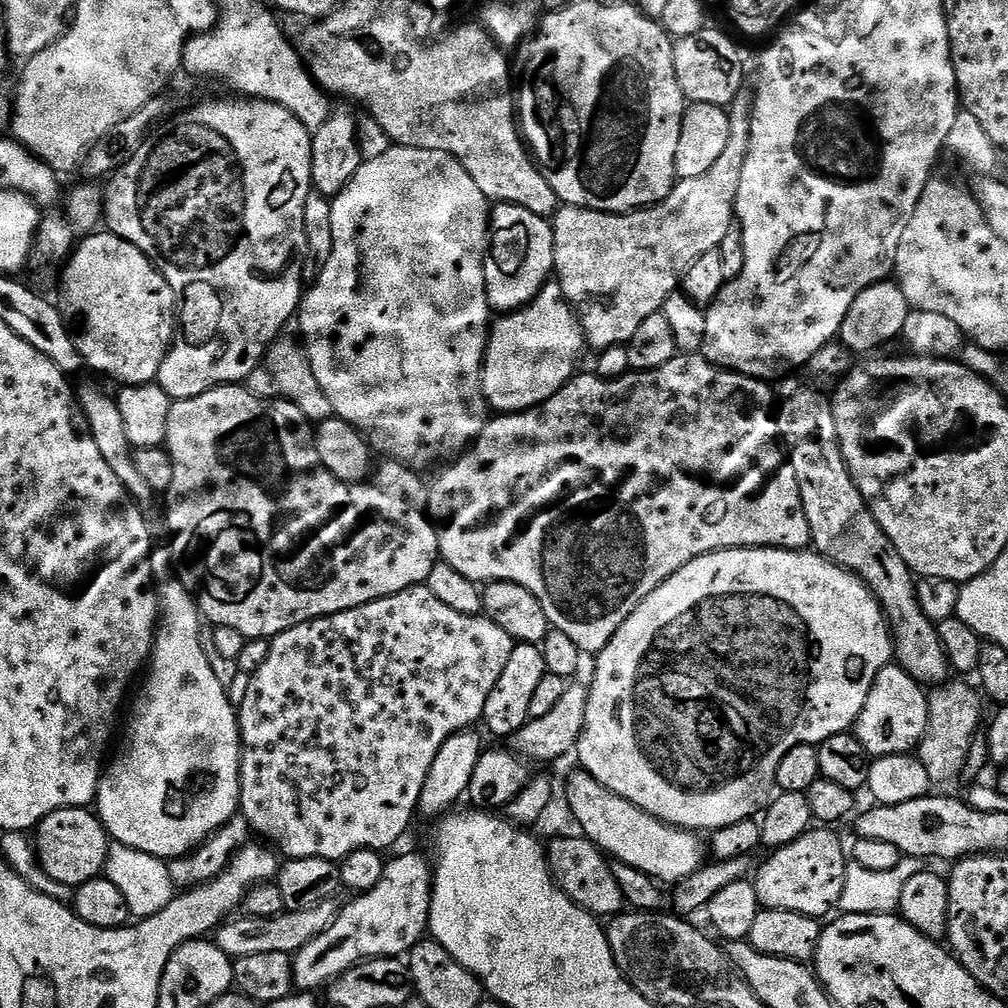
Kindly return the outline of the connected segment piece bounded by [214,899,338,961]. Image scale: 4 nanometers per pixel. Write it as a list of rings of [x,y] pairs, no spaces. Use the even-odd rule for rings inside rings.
[[[335,899],[322,902],[322,906],[314,906],[314,910],[302,910],[301,912],[289,912],[285,910],[278,916],[270,919],[258,919],[256,917],[241,916],[222,924],[214,936],[214,942],[233,961],[242,958],[250,958],[250,954],[278,954],[287,952],[295,954],[306,946],[318,934],[322,934],[336,920],[338,904]]]

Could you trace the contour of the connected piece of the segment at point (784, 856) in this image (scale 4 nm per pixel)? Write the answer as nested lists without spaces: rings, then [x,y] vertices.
[[[828,826],[813,827],[811,830],[802,833],[794,842],[775,849],[769,855],[772,857],[761,868],[759,865],[755,869],[754,883],[761,909],[794,910],[794,914],[824,918],[828,911],[833,911],[837,907],[839,898],[842,897],[843,882],[846,880],[850,860],[846,855],[846,844],[844,848],[843,842],[832,832],[835,831]]]

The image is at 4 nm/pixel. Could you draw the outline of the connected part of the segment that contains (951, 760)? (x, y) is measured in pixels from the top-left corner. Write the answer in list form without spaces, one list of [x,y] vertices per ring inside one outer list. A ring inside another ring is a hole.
[[[956,678],[949,683],[933,687],[927,693],[928,721],[924,737],[920,740],[918,759],[922,766],[926,766],[926,774],[930,774],[933,785],[944,784],[964,772],[970,746],[981,731],[980,715],[984,712],[983,706],[980,705],[982,696],[973,685],[972,688],[968,682]]]

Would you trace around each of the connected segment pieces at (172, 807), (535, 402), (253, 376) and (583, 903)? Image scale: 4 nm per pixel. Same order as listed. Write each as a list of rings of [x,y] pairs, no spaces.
[[[171,579],[158,588],[162,625],[150,657],[152,673],[128,720],[128,745],[113,764],[111,761],[107,765],[94,801],[95,811],[115,843],[142,850],[165,862],[175,862],[195,852],[208,837],[237,816],[242,751],[237,709],[230,702],[225,681],[220,681],[212,665],[209,649],[200,645],[200,610],[179,579]]]
[[[559,283],[545,284],[543,290],[525,308],[501,315],[497,320],[500,321],[497,324],[495,321],[488,333],[488,349],[484,355],[482,374],[482,386],[489,409],[500,414],[525,412],[527,408],[538,406],[558,394],[558,390],[562,390],[562,386],[566,386],[566,382],[577,375],[576,363],[579,362],[580,355],[586,352],[584,328],[580,325],[576,311],[564,299]]]
[[[277,338],[268,348],[260,365],[248,375],[246,387],[248,391],[264,400],[289,400],[302,410],[302,414],[310,422],[333,419],[330,398],[322,394],[322,386],[318,386],[318,378],[314,378],[314,370],[308,361],[308,353],[304,351],[299,339],[284,340]]]
[[[583,835],[560,836],[551,845],[547,845],[548,864],[552,867],[552,876],[567,896],[577,906],[585,908],[590,915],[597,918],[615,918],[625,911],[622,886],[614,878],[609,857],[601,852],[591,840]]]

